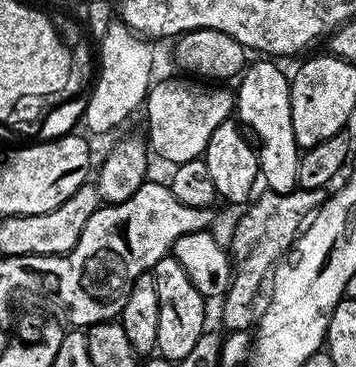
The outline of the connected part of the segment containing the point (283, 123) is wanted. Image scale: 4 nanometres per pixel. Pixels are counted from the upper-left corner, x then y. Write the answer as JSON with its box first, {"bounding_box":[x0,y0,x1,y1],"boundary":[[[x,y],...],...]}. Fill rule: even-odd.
{"bounding_box":[234,61,302,194],"boundary":[[[256,61],[260,62],[252,62],[239,79],[240,87],[235,87],[234,114],[246,127],[247,133],[258,143],[260,178],[263,185],[265,182],[268,190],[290,194],[300,184],[298,164],[302,153],[302,147],[294,140],[294,120],[290,116],[290,78],[275,66],[275,61]]]}

